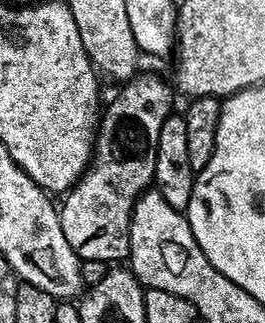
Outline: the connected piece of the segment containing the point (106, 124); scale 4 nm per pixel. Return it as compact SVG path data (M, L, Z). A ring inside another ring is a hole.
M138 74L122 88L100 117L91 163L59 204L63 234L81 261L128 261L133 207L153 184L159 130L174 111L169 88L157 76Z

